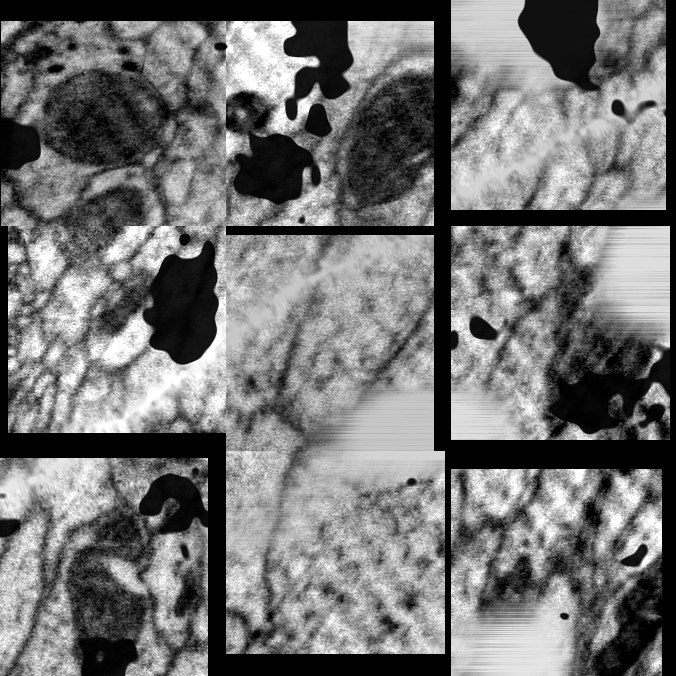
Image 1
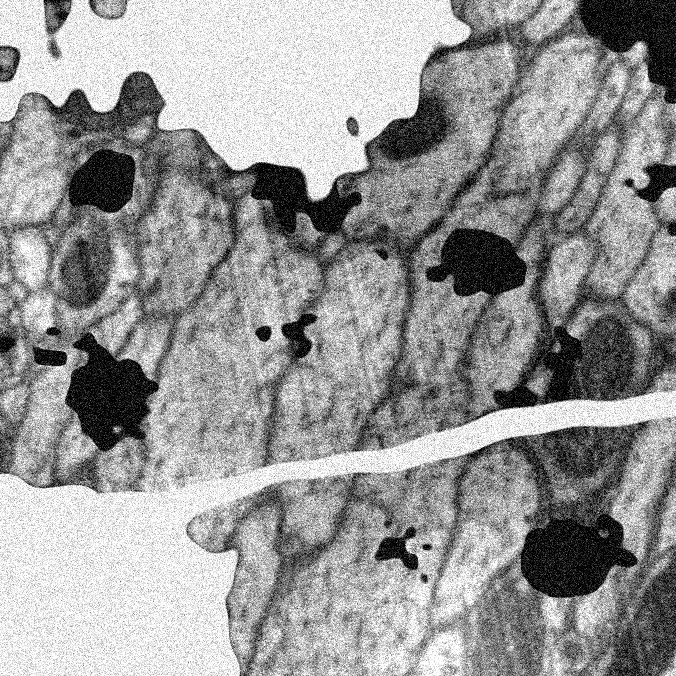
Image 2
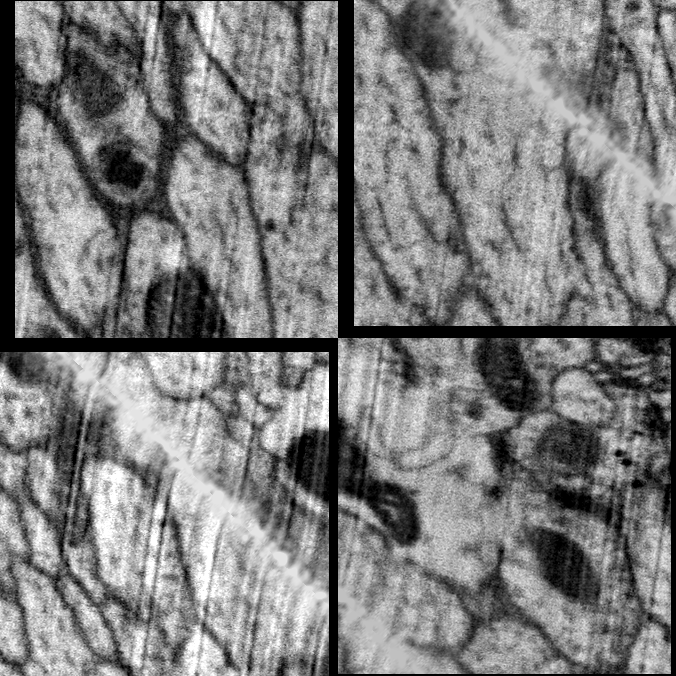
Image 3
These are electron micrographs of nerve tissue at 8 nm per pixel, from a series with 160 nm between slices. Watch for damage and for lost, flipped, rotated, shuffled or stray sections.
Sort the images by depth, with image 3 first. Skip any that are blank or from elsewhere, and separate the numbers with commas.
3, 2, 1

